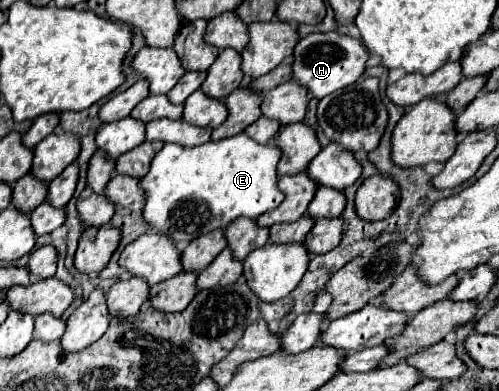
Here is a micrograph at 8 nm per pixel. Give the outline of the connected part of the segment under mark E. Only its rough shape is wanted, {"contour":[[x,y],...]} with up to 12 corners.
{"contour":[[244,132],[164,144],[144,220],[182,250],[284,200],[282,150]]}

